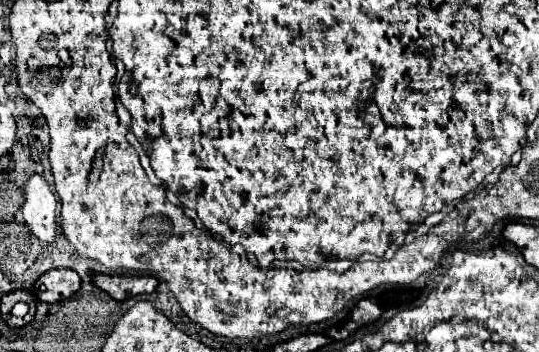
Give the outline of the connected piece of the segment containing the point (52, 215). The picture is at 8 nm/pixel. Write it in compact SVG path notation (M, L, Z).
M32 174L26 184L24 184L24 206L22 206L22 214L24 214L24 222L34 228L32 232L40 238L40 240L54 240L58 234L58 220L56 220L56 206L58 200L52 192L52 188L44 180L40 174Z

